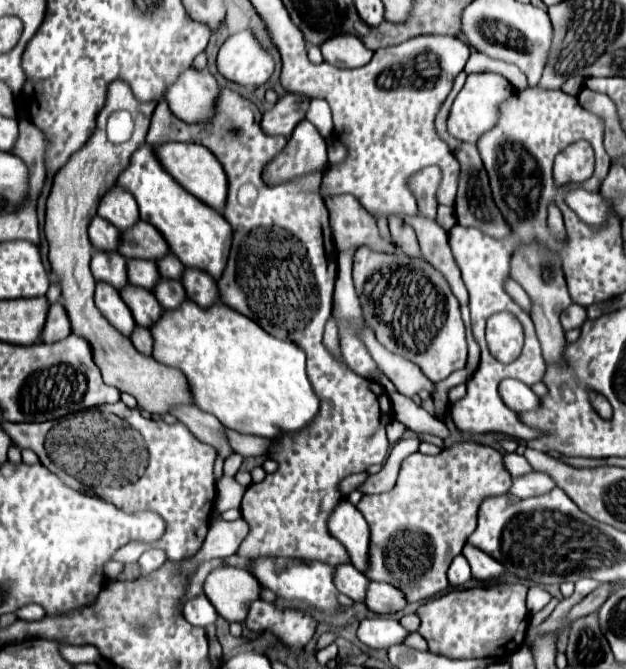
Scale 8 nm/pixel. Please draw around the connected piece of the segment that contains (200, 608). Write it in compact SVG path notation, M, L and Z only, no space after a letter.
M199 595L199 597L193 597L193 599L185 601L185 605L183 605L183 617L191 625L207 627L207 625L215 623L217 611L215 611L215 607L211 605L211 601L205 595Z

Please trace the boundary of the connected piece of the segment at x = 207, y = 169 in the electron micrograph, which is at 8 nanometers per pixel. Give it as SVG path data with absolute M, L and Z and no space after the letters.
M163 143L159 147L155 145L155 157L185 191L189 191L191 195L195 195L217 211L223 209L227 197L227 175L223 173L223 167L219 165L217 157L207 147L197 143Z

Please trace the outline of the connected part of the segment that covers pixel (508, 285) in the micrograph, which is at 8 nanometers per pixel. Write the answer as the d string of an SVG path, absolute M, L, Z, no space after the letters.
M507 279L507 281L505 281L505 291L507 291L525 311L531 311L531 299L529 299L529 295L523 291L523 287L521 287L519 283L515 283L513 279Z

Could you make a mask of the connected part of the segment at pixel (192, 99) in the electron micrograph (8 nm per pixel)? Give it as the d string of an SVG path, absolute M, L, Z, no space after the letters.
M189 67L165 93L173 115L185 123L207 123L215 117L219 85L207 71Z

